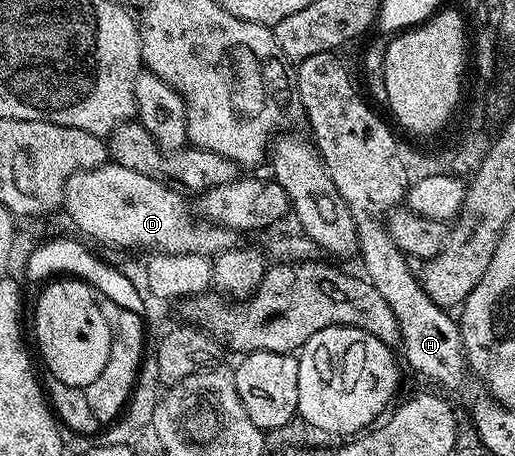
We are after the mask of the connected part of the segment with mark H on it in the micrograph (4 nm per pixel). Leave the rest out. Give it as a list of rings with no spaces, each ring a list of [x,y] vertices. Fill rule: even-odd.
[[[347,206],[356,226],[356,240],[359,257],[362,256],[363,275],[371,285],[381,293],[390,304],[398,320],[400,344],[404,346],[407,362],[422,376],[440,384],[448,390],[463,386],[467,369],[467,354],[464,351],[459,321],[445,307],[440,307],[430,300],[419,277],[414,276],[408,262],[383,222],[383,214],[366,213],[356,210],[356,206]],[[368,218],[368,222],[364,222]]]

